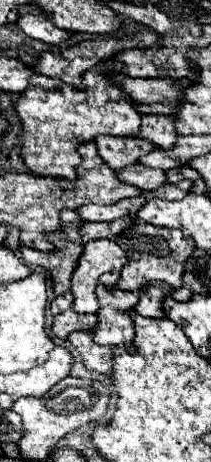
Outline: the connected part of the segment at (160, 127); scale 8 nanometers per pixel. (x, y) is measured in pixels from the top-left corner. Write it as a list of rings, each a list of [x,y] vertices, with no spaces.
[[[144,115],[138,137],[152,141],[162,149],[170,149],[176,143],[178,131],[174,131],[174,117],[168,115]]]

